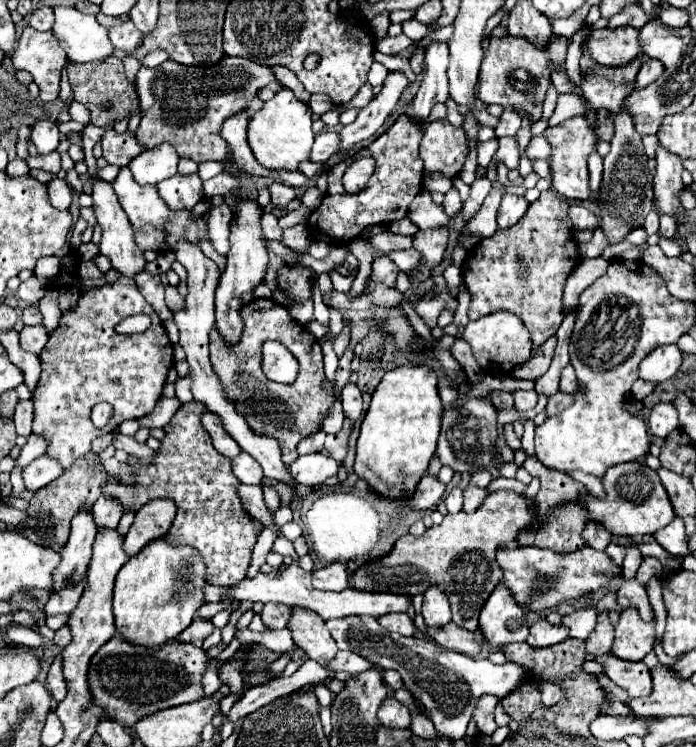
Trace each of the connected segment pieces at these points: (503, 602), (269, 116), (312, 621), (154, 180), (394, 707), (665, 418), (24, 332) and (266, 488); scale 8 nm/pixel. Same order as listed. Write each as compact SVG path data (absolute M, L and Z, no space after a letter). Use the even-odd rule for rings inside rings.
M499 583L479 615L479 629L483 631L489 649L503 649L509 643L525 641L529 627L525 611L515 603L509 589Z
M283 87L273 99L263 103L263 109L257 111L249 121L249 145L253 149L255 159L267 169L289 169L297 171L301 161L309 159L313 147L313 131L311 131L311 109L307 103L301 103L291 89Z
M295 607L287 627L293 633L295 645L299 645L309 655L309 659L315 659L321 665L329 665L329 661L339 651L325 627L325 621L307 609Z
M159 143L159 147L143 151L129 165L133 177L141 185L157 185L177 173L179 155L171 143Z
M385 697L385 701L377 711L377 719L381 725L393 729L405 729L411 725L411 713L407 705L399 703L395 697Z
M657 403L651 409L651 417L649 417L649 431L655 437L667 437L671 431L679 429L679 419L677 419L677 411L671 403Z
M43 325L21 329L21 347L25 351L29 351L33 355L41 355L45 345L47 345L47 331Z
M263 485L261 489L263 489L263 495L265 495L265 503L267 503L269 511L273 511L273 513L275 513L275 511L279 509L279 505L281 505L281 503L279 503L279 493L277 493L277 491L275 491L271 485Z

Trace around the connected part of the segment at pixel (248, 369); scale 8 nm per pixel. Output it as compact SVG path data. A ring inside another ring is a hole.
M247 303L243 305L243 339L235 343L235 347L223 347L223 339L215 327L211 329L211 363L227 395L237 403L237 409L245 415L251 429L259 435L271 435L281 441L283 463L291 465L297 455L297 443L313 433L317 433L323 425L327 409L333 405L333 387L327 381L323 383L323 353L319 341L299 323L295 323L289 311L279 303ZM267 339L275 339L285 345L295 359L299 361L299 375L293 385L279 385L269 381L261 371L261 347Z

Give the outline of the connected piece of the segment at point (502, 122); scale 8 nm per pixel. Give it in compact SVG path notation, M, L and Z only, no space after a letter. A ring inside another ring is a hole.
M511 107L503 109L503 115L499 117L499 125L495 127L497 137L507 137L507 135L515 135L517 129L521 127L521 117L517 115L517 111L511 111Z

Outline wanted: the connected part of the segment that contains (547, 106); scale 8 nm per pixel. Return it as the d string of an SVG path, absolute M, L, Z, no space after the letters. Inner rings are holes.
M553 85L549 87L546 93L546 98L543 103L543 113L541 120L548 121L550 117L553 115L553 112L556 107L558 94Z

